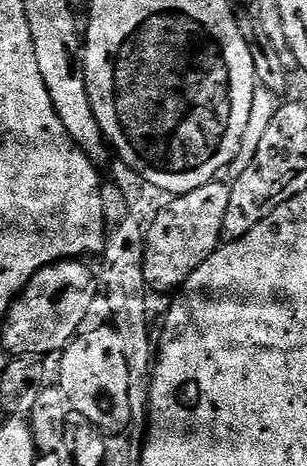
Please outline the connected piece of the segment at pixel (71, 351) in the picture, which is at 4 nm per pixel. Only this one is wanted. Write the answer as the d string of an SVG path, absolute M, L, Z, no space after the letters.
M110 325L89 330L80 333L62 351L63 363L59 366L57 386L66 395L70 409L74 413L76 410L84 423L90 423L107 434L123 434L130 424L129 369L125 362L124 345L118 332Z

